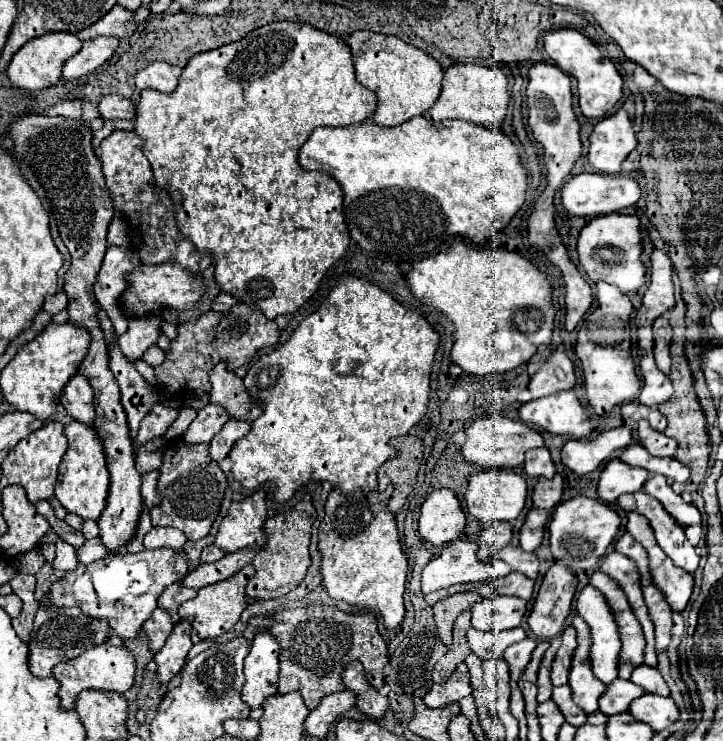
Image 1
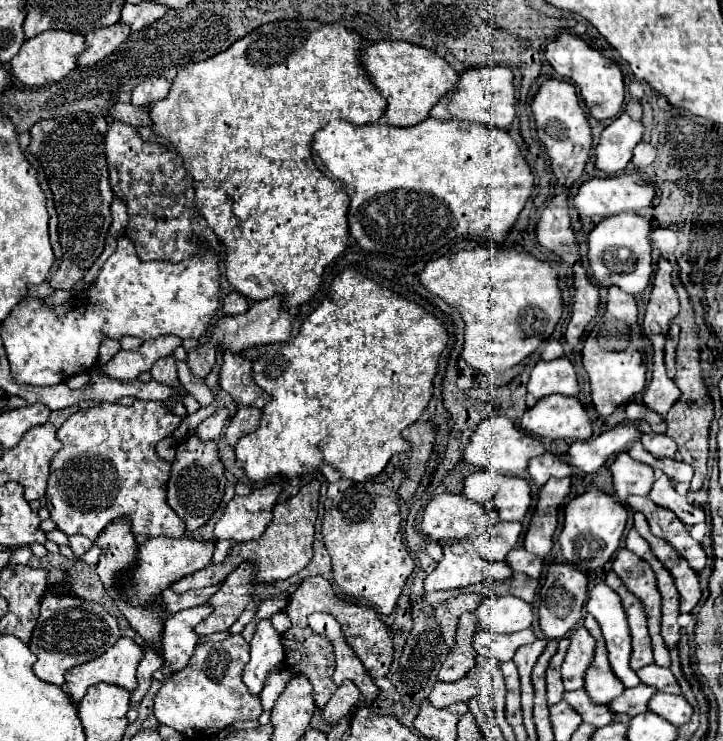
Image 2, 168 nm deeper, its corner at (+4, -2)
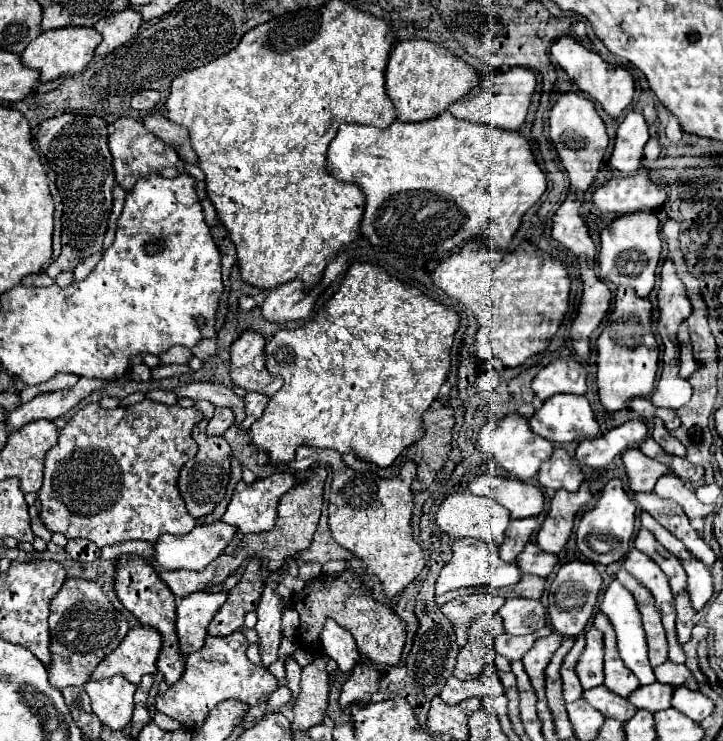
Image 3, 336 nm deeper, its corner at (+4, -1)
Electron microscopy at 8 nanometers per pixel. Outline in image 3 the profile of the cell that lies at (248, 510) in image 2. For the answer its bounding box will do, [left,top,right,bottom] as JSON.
[221,473,295,535]

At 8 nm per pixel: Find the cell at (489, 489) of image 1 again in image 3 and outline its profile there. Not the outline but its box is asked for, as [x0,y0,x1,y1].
[467,475,545,519]

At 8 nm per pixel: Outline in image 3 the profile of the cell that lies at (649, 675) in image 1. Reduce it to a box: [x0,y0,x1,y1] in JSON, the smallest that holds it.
[655,663,699,689]

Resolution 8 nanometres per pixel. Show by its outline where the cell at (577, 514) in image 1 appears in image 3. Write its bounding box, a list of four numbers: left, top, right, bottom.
[577,479,637,565]

